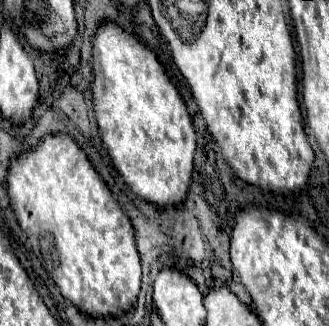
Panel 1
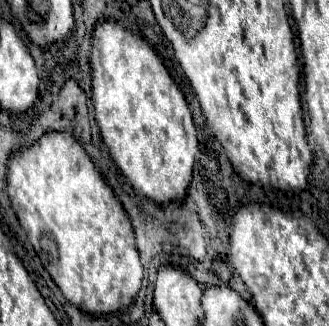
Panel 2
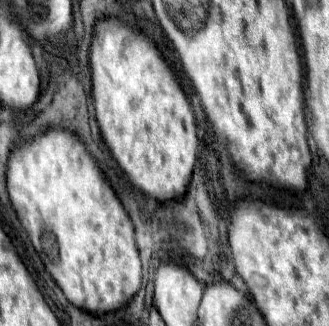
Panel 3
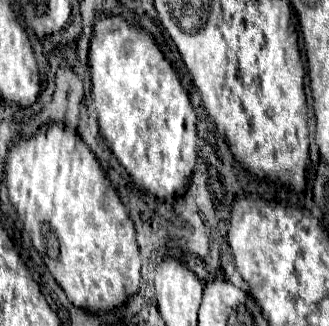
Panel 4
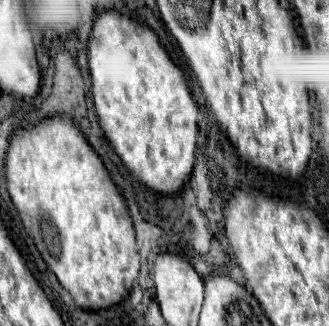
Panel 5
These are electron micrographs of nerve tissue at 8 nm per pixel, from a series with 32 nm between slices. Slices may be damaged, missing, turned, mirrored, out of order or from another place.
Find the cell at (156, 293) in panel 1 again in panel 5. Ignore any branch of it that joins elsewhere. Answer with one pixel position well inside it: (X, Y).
(180, 291)

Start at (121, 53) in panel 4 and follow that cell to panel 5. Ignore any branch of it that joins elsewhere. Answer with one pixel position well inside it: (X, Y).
(143, 103)

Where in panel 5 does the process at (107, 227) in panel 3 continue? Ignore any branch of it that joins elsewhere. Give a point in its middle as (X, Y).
(83, 229)

